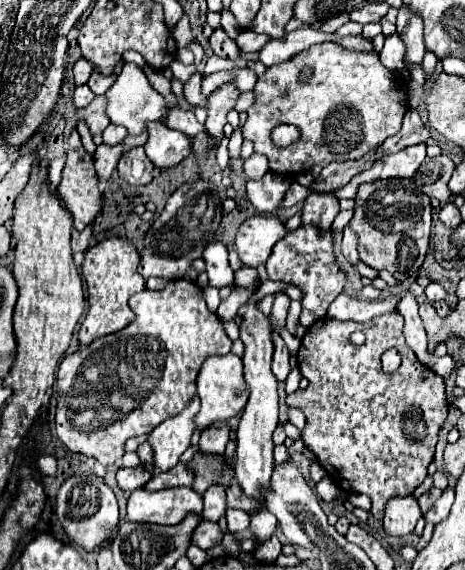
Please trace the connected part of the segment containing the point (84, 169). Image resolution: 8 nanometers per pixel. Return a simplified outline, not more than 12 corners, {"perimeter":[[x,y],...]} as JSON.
{"perimeter":[[76,131],[58,193],[78,231],[102,209],[94,159]]}

